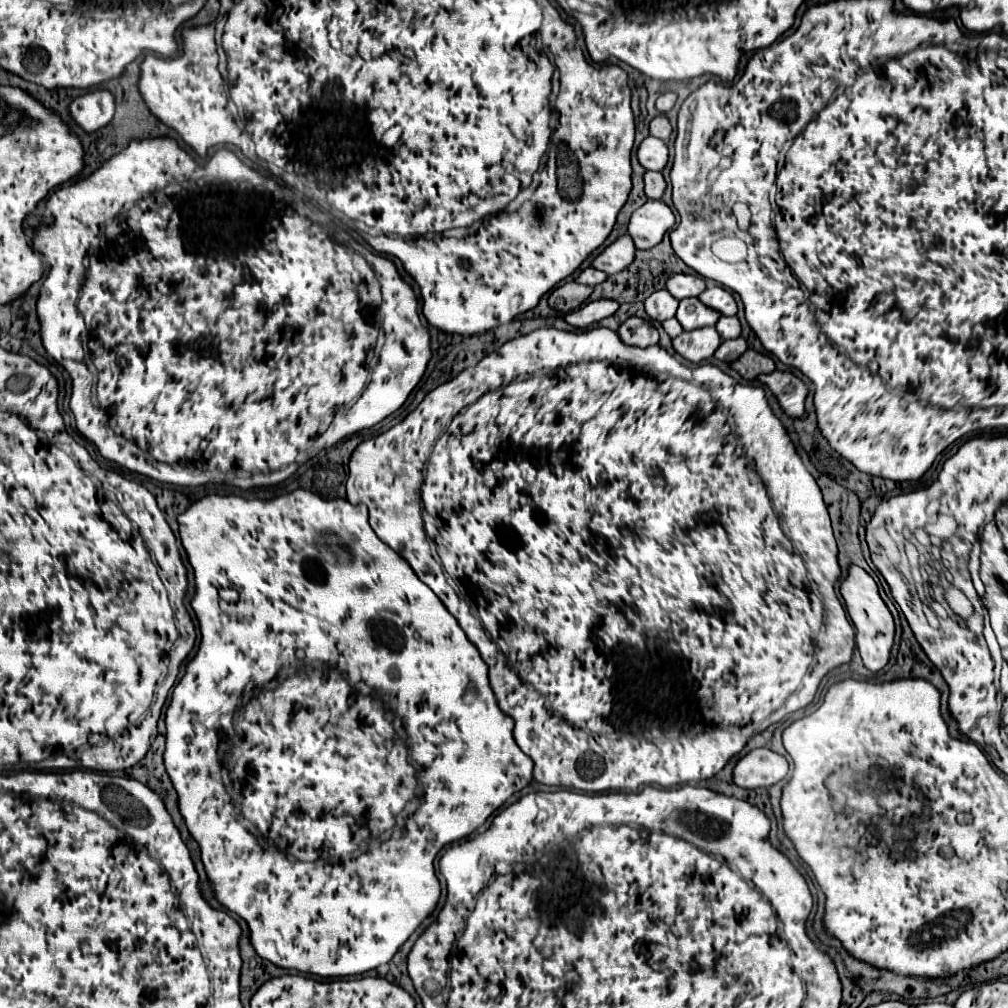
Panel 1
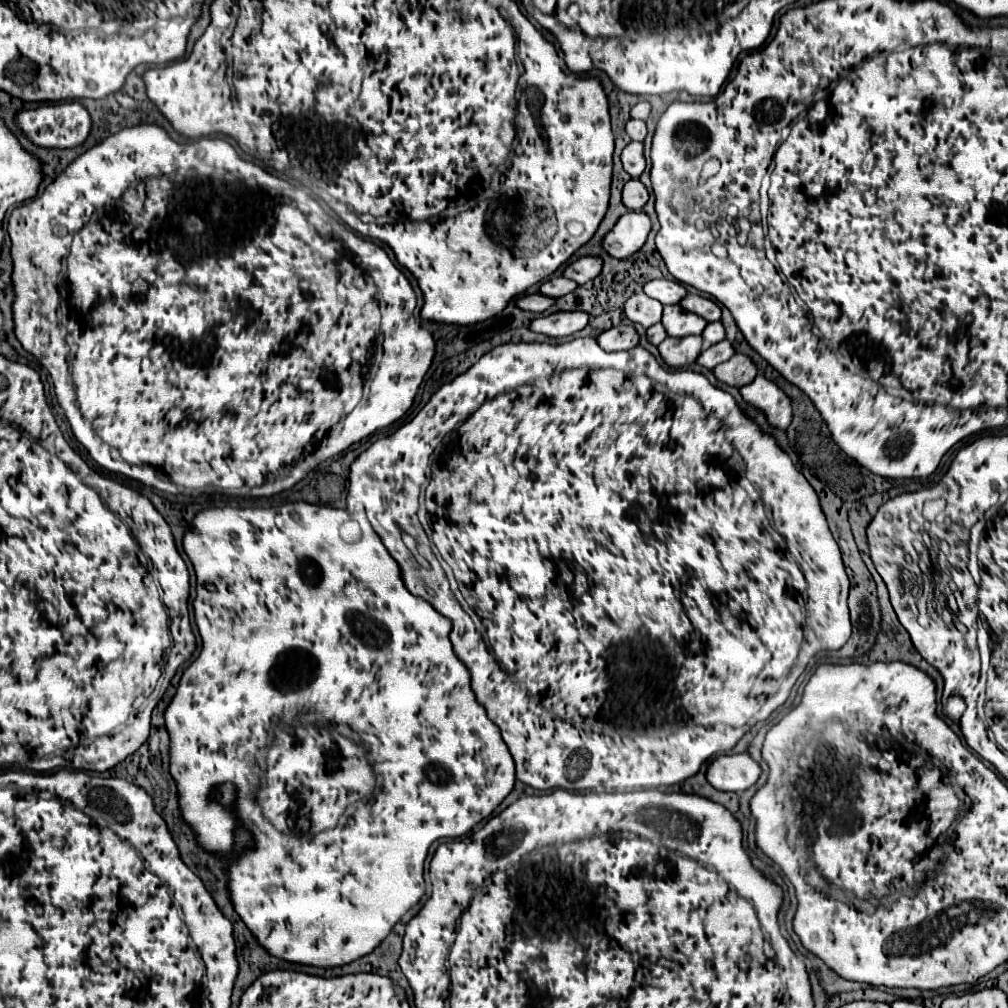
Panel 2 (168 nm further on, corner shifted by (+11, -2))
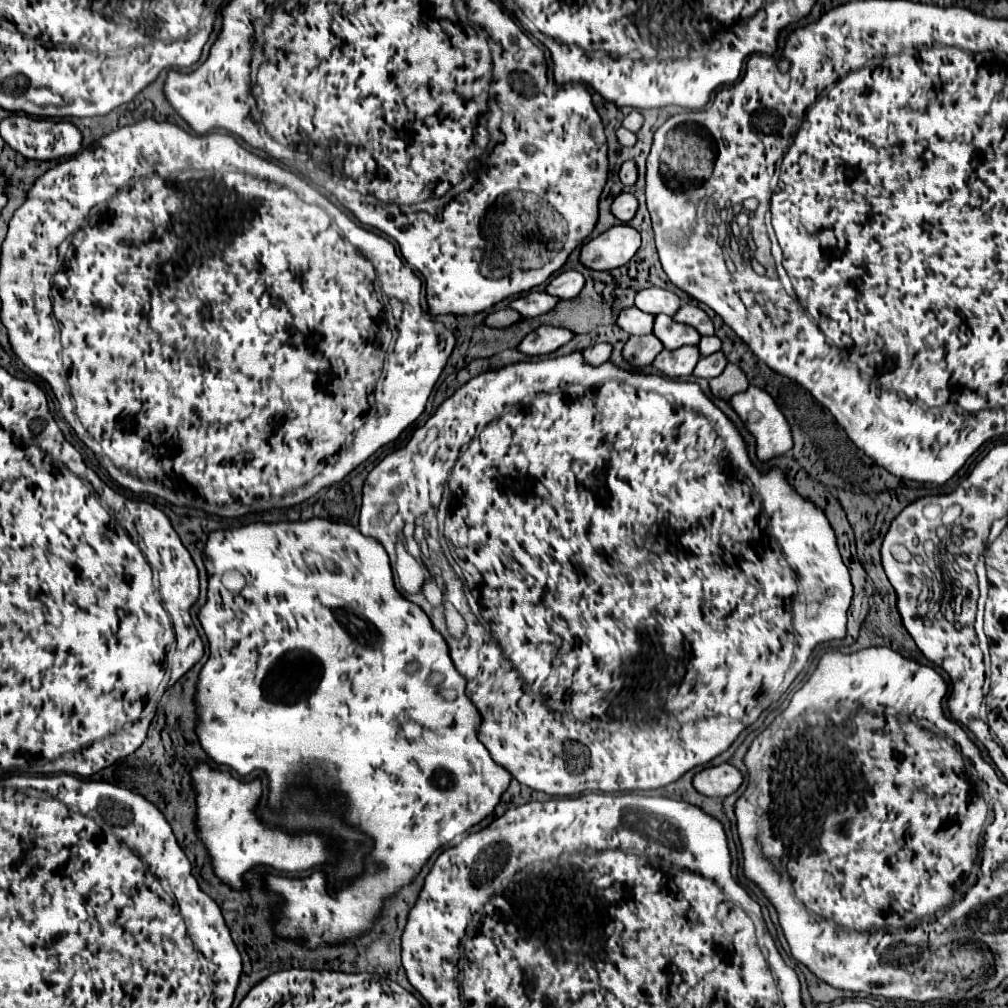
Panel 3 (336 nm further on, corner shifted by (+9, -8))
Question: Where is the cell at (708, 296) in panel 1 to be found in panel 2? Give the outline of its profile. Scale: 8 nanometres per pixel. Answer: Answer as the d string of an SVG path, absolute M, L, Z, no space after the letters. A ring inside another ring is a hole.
M686 295L680 301L680 305L686 311L696 313L696 315L700 315L706 321L720 321L720 307L712 299L704 297L704 295Z

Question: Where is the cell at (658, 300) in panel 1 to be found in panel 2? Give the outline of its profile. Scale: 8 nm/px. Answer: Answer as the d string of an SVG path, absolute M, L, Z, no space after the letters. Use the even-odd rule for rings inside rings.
M640 293L640 295L630 297L624 303L624 315L632 323L638 323L642 327L652 327L662 317L662 305L660 305L660 301L652 301L648 295Z

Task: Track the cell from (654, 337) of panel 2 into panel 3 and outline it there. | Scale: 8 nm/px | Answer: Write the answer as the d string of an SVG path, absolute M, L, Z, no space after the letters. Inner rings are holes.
M650 333L642 337L630 337L630 341L624 347L624 359L628 359L634 367L644 367L654 361L654 357L662 351L662 341Z

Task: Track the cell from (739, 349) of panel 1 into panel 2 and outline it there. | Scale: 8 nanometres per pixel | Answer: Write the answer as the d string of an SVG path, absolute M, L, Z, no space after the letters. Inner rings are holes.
M724 339L724 341L720 341L720 343L716 343L716 345L708 347L708 349L704 349L704 351L698 355L696 363L702 365L702 367L706 367L706 369L714 369L716 365L728 361L732 355L734 355L734 349L732 349L732 345Z

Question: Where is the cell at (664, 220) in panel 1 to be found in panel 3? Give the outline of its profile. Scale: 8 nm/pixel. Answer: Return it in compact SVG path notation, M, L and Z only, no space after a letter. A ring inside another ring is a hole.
M628 223L610 227L602 235L590 239L580 249L580 261L596 271L610 271L626 265L640 249L642 237Z

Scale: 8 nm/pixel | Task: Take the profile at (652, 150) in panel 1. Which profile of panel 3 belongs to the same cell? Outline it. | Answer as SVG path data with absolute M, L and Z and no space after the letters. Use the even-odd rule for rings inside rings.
M626 161L622 165L622 169L620 169L620 181L624 185L634 185L636 179L638 179L638 167L636 167L636 163L634 161Z

